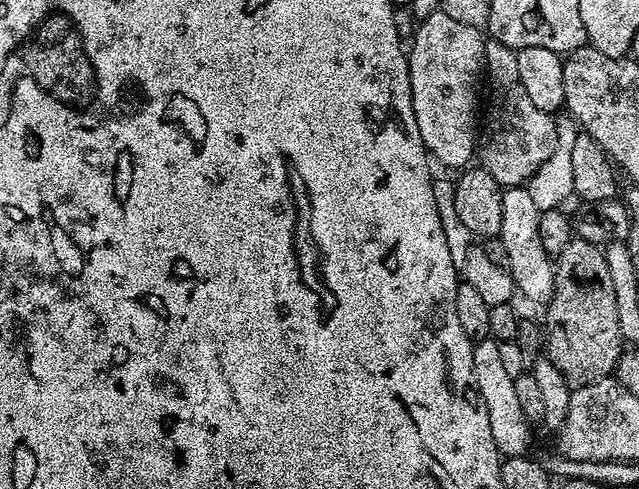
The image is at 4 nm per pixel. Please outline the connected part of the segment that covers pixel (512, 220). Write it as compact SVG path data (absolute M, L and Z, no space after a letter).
M508 187L502 192L502 231L500 238L506 243L508 272L512 274L515 292L528 301L547 303L554 295L556 270L553 258L542 247L540 238L540 214L527 188Z

